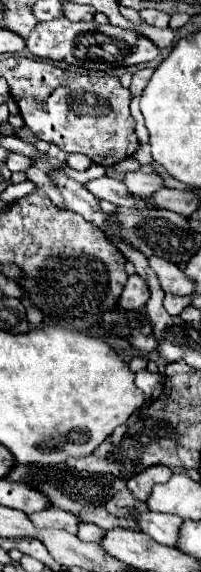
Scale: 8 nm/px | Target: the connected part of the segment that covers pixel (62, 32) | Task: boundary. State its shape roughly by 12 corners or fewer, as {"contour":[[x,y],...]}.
{"contour":[[67,17],[37,23],[27,49],[87,71],[159,57],[133,31]]}

